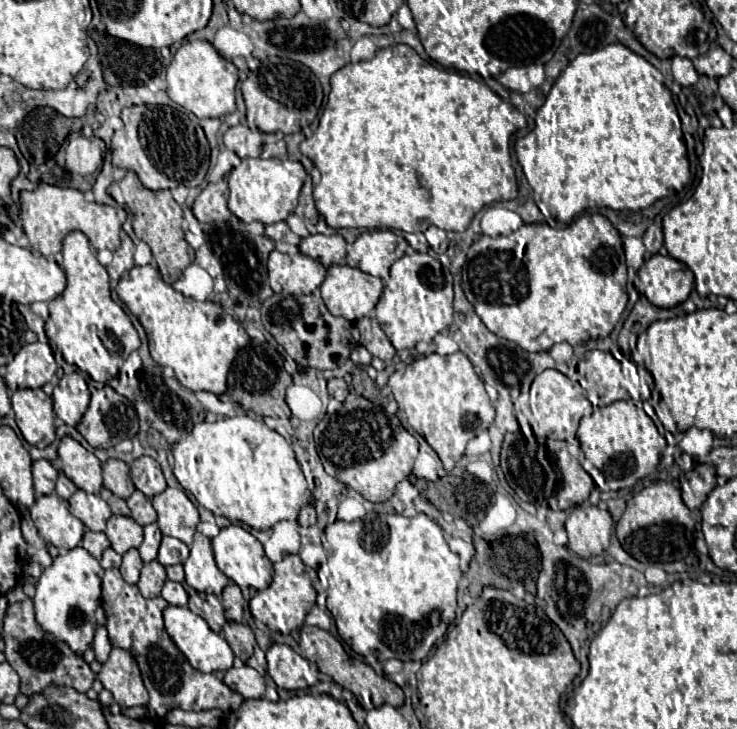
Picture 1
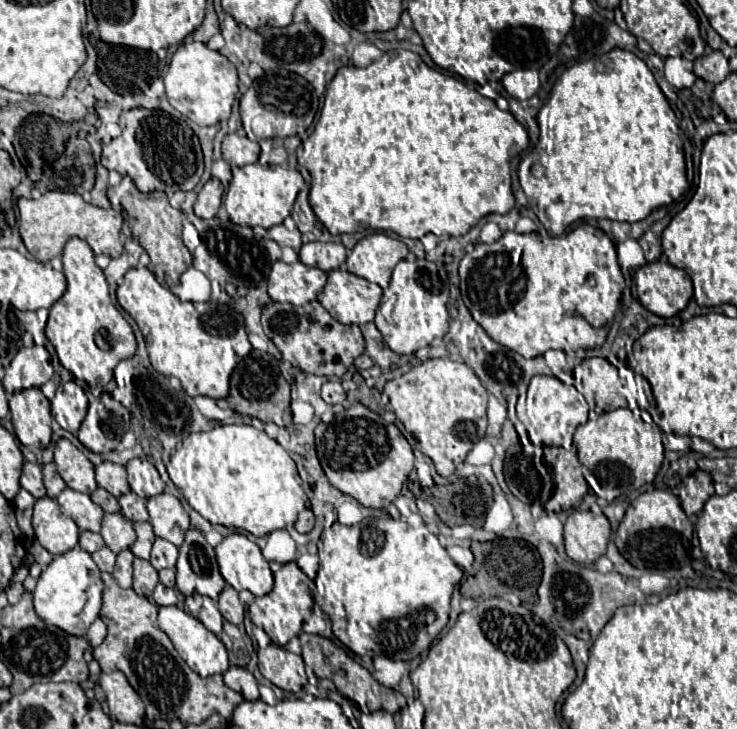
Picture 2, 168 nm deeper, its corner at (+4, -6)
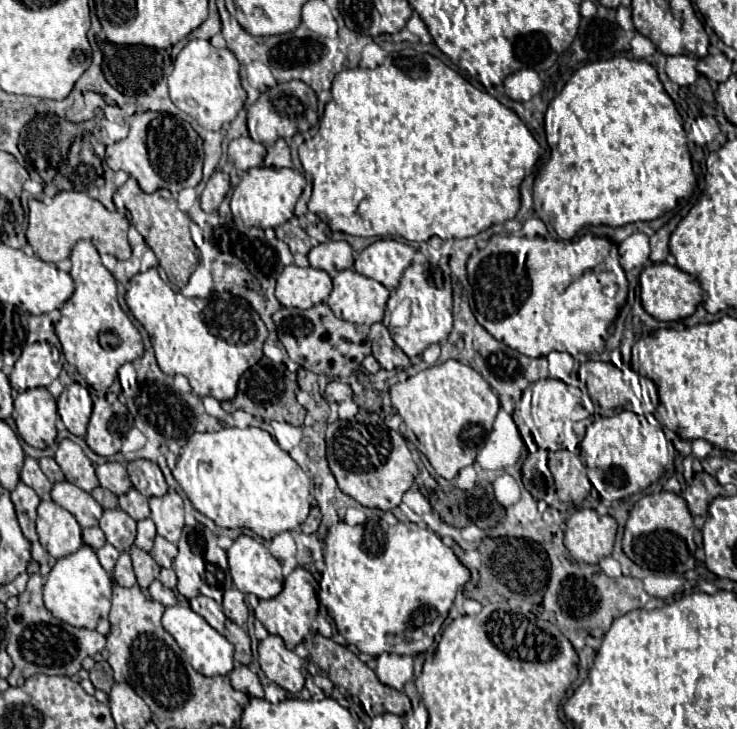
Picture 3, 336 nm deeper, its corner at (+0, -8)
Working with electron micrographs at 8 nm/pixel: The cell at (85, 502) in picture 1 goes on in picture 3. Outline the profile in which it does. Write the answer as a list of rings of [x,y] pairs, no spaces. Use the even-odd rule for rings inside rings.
[[[55,482],[51,498],[61,508],[69,510],[83,528],[97,526],[99,518],[103,516],[103,508],[95,502],[95,498],[71,482]]]

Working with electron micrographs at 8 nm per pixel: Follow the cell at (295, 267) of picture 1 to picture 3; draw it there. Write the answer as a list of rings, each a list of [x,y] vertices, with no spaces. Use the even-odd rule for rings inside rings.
[[[285,266],[277,278],[275,296],[285,308],[311,308],[331,294],[331,278],[325,270]]]

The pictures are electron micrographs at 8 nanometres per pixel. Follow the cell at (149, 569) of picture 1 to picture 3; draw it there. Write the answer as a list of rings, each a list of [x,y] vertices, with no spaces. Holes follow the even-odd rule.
[[[133,546],[133,548],[129,550],[129,554],[131,554],[131,560],[133,560],[137,584],[139,584],[141,590],[147,590],[149,584],[159,578],[159,570],[161,570],[161,568],[159,568],[159,564],[157,564],[147,552],[143,552],[143,550],[137,548],[137,546]]]

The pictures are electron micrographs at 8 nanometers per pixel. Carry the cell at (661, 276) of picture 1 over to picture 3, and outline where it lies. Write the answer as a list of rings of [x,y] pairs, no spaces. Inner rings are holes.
[[[667,262],[647,266],[639,276],[639,286],[641,286],[643,308],[653,318],[663,320],[663,322],[673,322],[673,320],[681,320],[681,318],[691,316],[695,312],[697,304],[701,302],[699,282],[691,274],[679,270],[677,266],[669,266]]]

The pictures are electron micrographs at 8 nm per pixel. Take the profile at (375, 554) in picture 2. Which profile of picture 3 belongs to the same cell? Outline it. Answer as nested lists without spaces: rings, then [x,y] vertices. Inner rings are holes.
[[[369,518],[363,526],[337,522],[333,528],[329,528],[324,543],[325,572],[331,578],[331,586],[329,594],[319,594],[319,600],[325,604],[335,620],[339,634],[349,644],[371,656],[379,656],[383,652],[415,656],[433,646],[435,636],[439,634],[441,624],[445,622],[455,600],[455,594],[469,580],[469,570],[457,560],[453,550],[441,542],[436,532],[423,524],[387,524],[383,518]]]

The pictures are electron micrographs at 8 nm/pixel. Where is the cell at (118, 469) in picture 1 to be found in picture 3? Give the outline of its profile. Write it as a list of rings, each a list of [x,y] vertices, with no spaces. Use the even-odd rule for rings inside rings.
[[[105,462],[103,466],[97,466],[97,478],[103,488],[111,490],[117,496],[125,494],[131,488],[127,468],[119,462]]]

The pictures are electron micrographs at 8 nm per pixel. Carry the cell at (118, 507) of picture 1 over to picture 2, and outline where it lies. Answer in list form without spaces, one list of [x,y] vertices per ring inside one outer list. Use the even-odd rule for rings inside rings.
[[[97,488],[97,490],[91,494],[91,500],[93,500],[95,504],[99,504],[105,512],[119,512],[119,510],[121,510],[117,498],[111,496],[111,494],[109,494],[107,490],[103,490],[103,488]]]

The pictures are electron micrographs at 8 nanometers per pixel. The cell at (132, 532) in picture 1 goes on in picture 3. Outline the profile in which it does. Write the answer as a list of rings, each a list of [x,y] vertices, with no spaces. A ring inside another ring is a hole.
[[[119,508],[105,510],[103,518],[99,520],[99,526],[107,536],[107,542],[113,544],[119,552],[127,552],[133,546],[137,530],[135,530],[135,520],[127,512]]]

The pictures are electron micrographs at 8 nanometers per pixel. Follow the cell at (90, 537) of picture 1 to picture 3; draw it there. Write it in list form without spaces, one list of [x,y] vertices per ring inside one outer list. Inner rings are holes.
[[[99,526],[83,528],[83,542],[85,542],[87,546],[91,546],[93,550],[99,550],[101,546],[105,546],[105,534],[101,532]]]

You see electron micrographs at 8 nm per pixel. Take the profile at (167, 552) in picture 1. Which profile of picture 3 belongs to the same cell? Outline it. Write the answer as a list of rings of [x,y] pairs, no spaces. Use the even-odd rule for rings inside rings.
[[[157,536],[155,538],[155,546],[151,550],[151,556],[161,568],[171,568],[173,560],[177,556],[177,546],[171,544],[169,540],[165,540],[163,536]]]

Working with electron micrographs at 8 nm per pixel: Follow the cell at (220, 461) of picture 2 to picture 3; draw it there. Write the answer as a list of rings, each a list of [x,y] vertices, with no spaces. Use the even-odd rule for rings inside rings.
[[[223,428],[207,434],[195,432],[187,440],[177,460],[177,466],[173,468],[173,476],[183,488],[183,492],[187,494],[187,498],[191,500],[191,504],[201,514],[211,518],[217,526],[249,528],[255,534],[259,534],[263,540],[271,540],[273,536],[285,530],[299,528],[311,510],[309,476],[299,468],[299,464],[285,450],[279,448],[279,444],[275,444],[275,438],[271,438],[271,434],[261,428],[243,428],[243,430]]]

